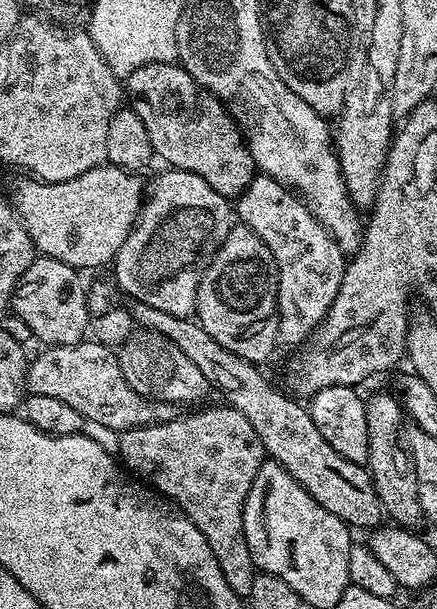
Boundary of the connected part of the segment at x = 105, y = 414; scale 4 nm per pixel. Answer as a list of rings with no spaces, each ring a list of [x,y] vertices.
[[[87,338],[80,344],[72,346],[46,346],[41,349],[43,352],[38,357],[29,361],[26,369],[26,385],[33,395],[47,396],[48,398],[60,398],[72,406],[81,414],[83,421],[91,420],[100,422],[108,426],[108,430],[116,430],[119,434],[148,426],[155,422],[163,424],[169,420],[175,420],[180,415],[179,409],[175,405],[164,402],[163,400],[149,400],[147,396],[136,394],[128,382],[124,382],[124,374],[120,374],[120,362],[118,361],[117,351],[106,344],[99,344],[93,338]]]

